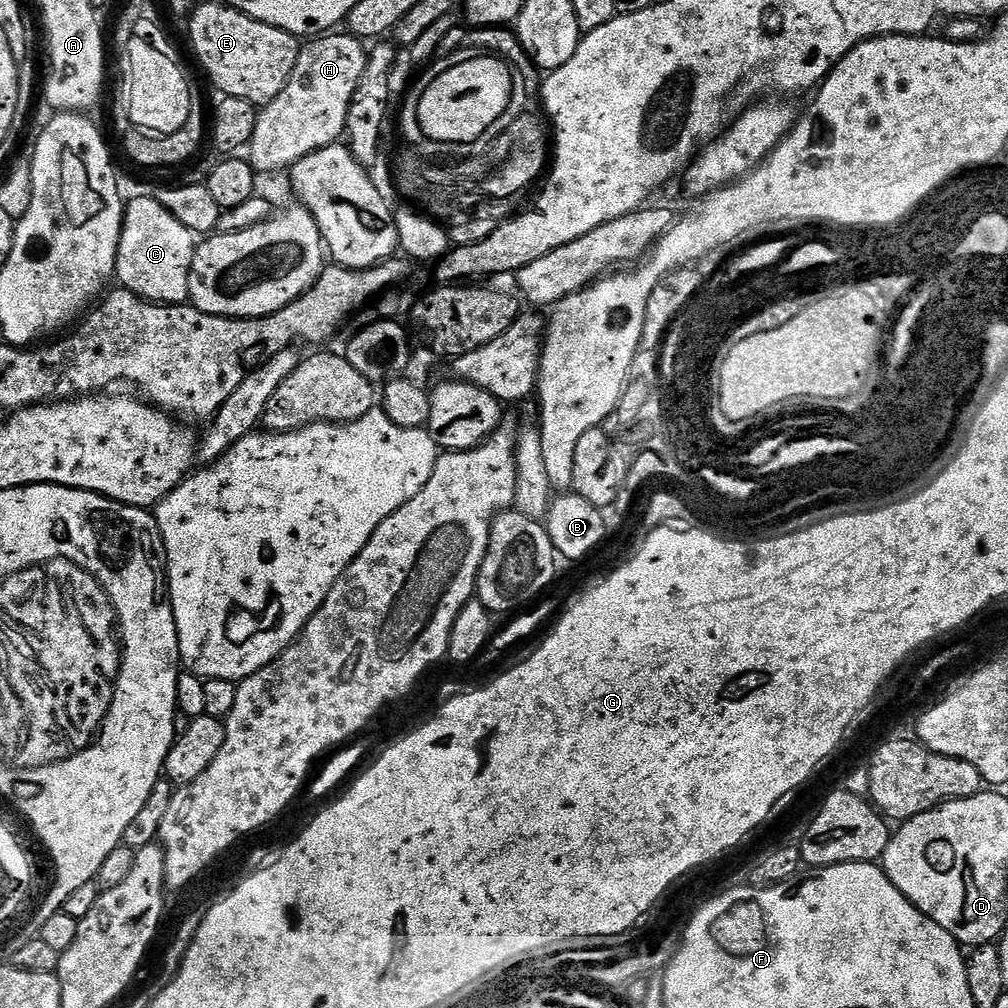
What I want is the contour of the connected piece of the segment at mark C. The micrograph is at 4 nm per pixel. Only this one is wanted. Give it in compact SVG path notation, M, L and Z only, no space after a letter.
M155 195L136 196L127 201L124 210L124 225L120 231L118 254L116 255L116 275L119 287L129 288L136 296L150 300L153 304L182 304L188 300L190 290L190 266L198 247L197 237L166 206L156 200Z

